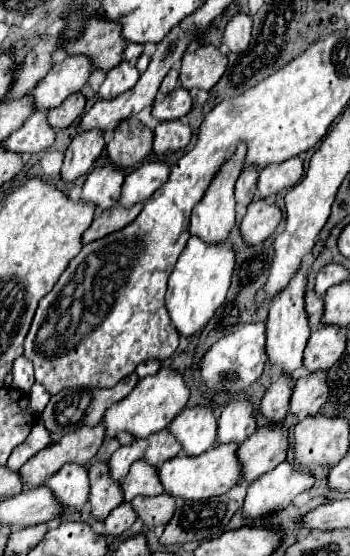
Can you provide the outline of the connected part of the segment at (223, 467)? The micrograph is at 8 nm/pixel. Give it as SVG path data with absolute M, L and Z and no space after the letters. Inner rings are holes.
M226 443L226 445L216 445L196 457L190 457L184 453L180 453L178 457L172 457L158 469L164 491L180 499L206 499L206 497L228 493L234 485L242 481L242 465L238 465L236 451L238 451L238 445Z

